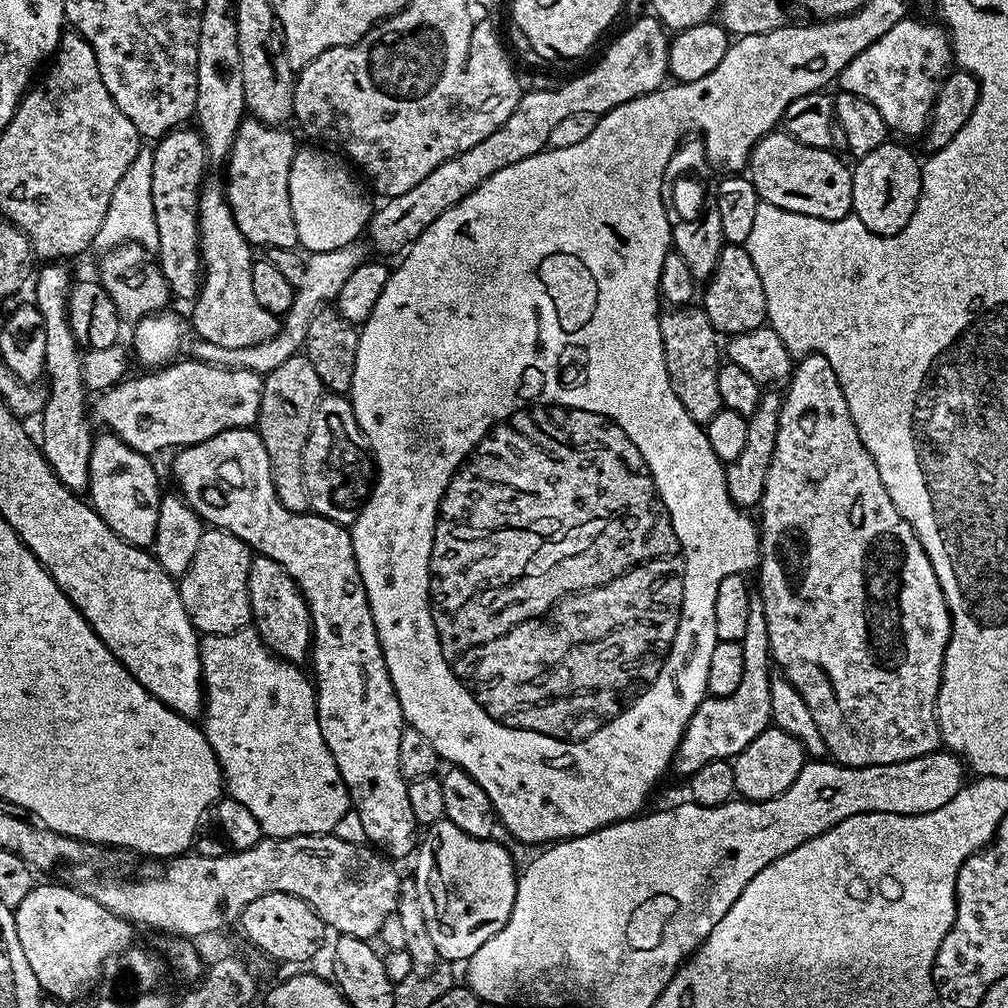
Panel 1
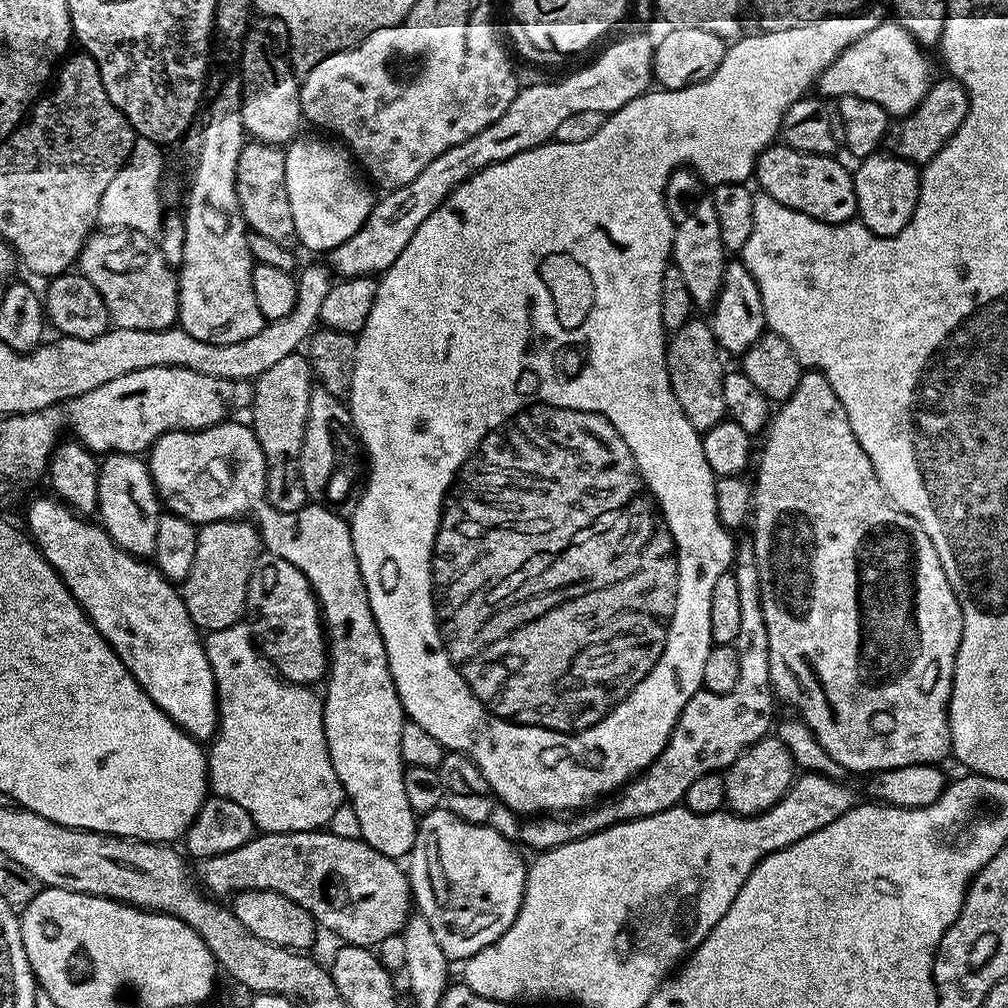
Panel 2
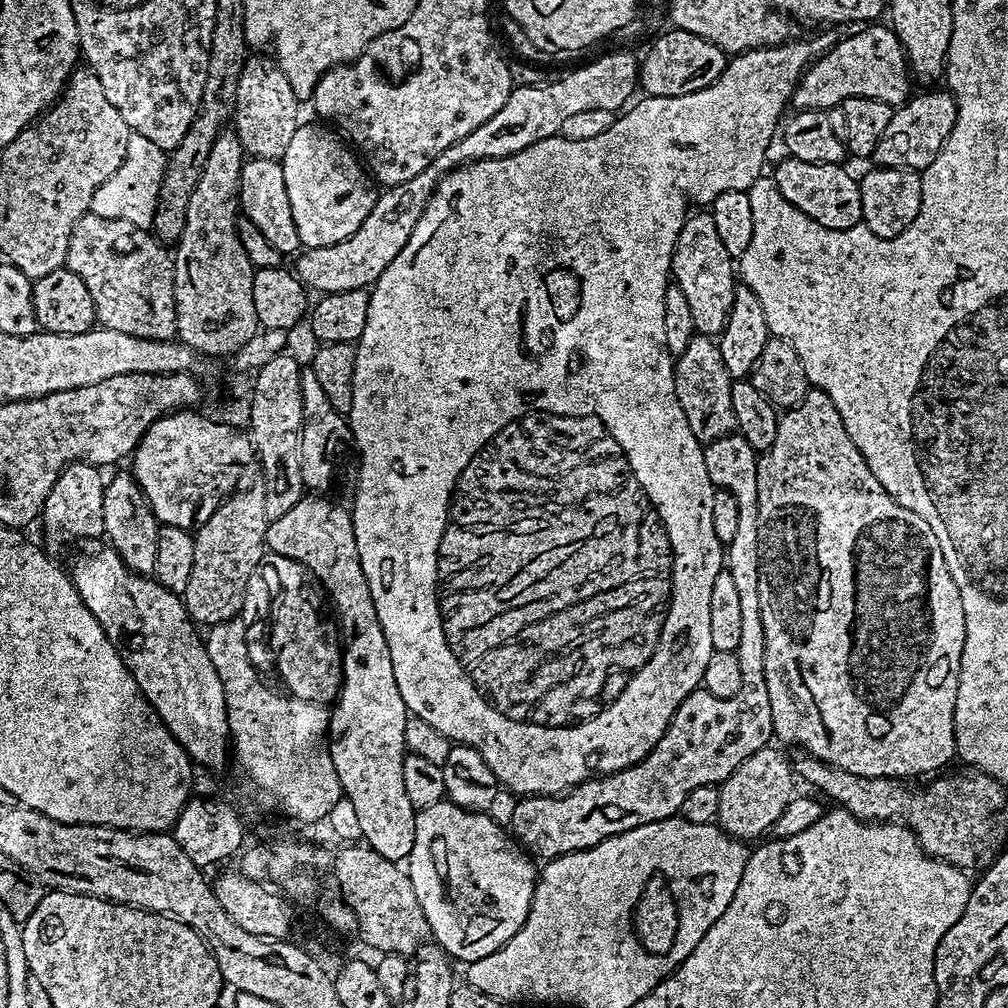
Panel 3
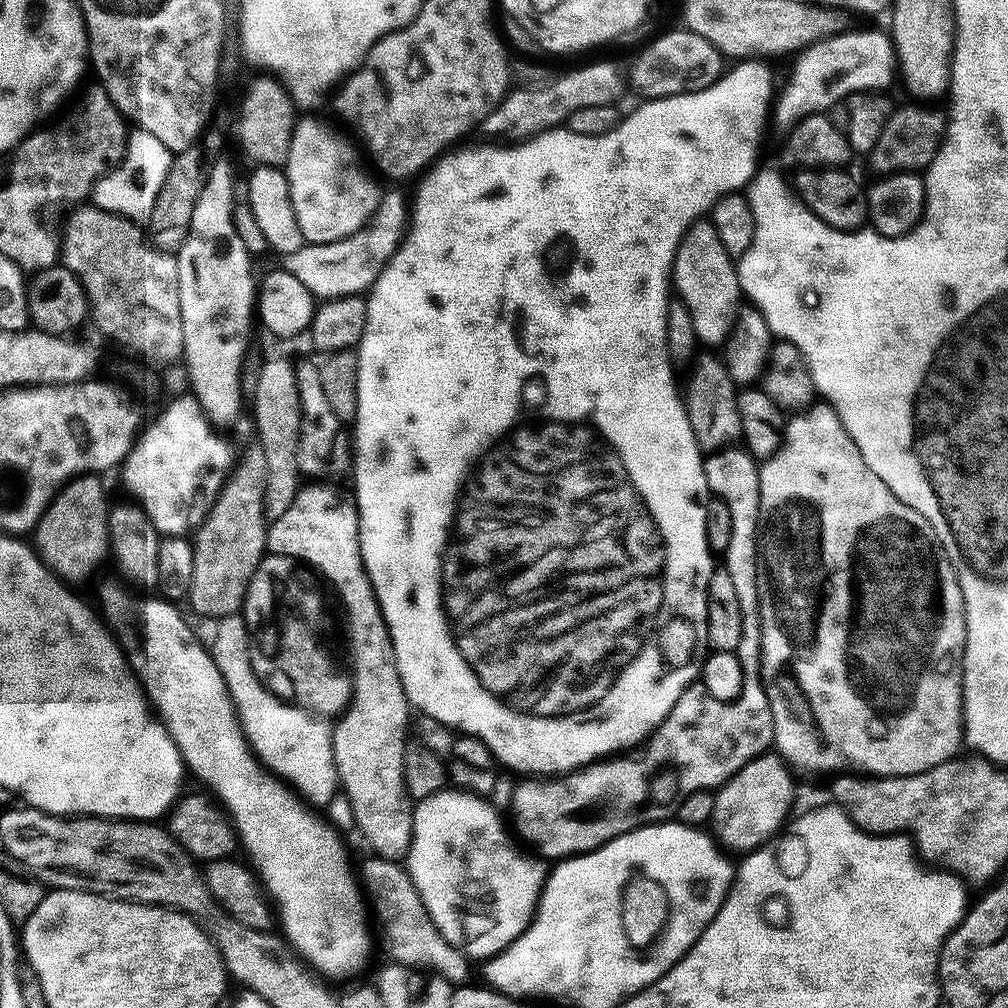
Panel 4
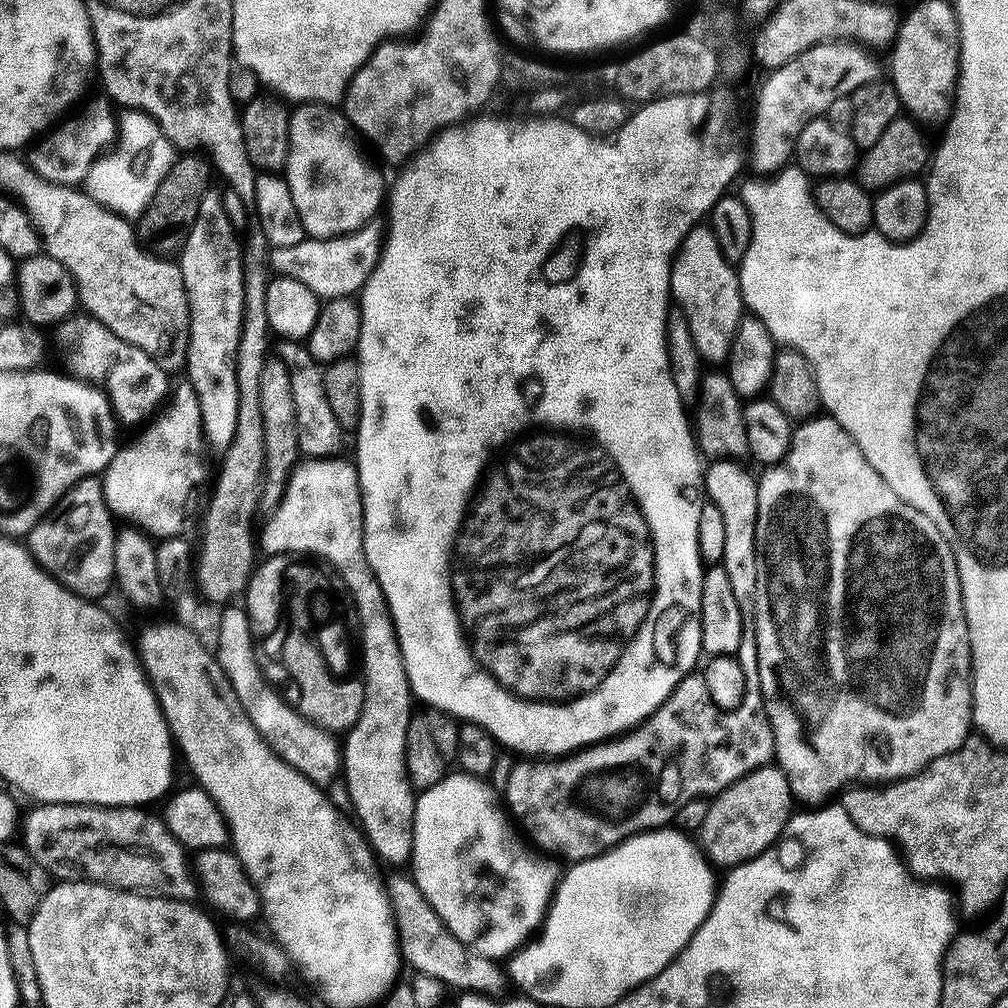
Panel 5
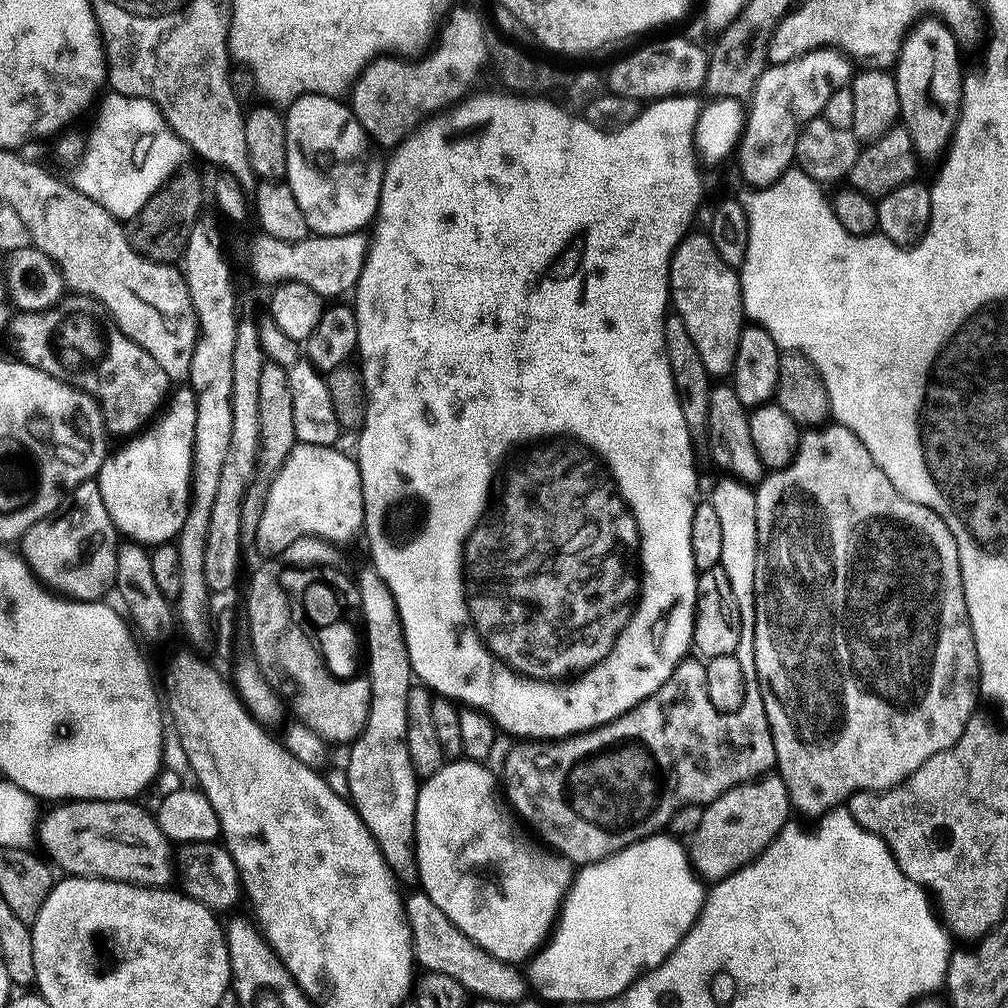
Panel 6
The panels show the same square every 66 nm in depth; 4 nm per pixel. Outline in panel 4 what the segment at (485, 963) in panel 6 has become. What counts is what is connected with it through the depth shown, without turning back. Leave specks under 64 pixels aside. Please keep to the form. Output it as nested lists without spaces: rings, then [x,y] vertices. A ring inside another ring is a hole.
[[[371,859],[364,864],[364,878],[373,894],[380,899],[380,916],[384,919],[384,936],[388,939],[389,950],[392,951],[393,957],[391,959],[395,963],[405,965],[412,970],[415,970],[415,968],[429,968],[429,973],[451,980],[453,985],[463,985],[467,981],[464,979],[468,976],[469,957],[465,956],[460,949],[454,947],[450,942],[446,942],[446,938],[442,938],[438,926],[434,926],[422,898],[418,894],[418,890],[413,886],[411,876],[397,861]]]

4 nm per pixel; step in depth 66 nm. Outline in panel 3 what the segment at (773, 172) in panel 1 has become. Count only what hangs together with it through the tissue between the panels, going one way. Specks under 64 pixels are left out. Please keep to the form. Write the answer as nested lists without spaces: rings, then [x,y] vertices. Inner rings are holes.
[[[784,158],[776,172],[774,171],[774,179],[786,202],[802,210],[802,214],[827,228],[846,230],[857,227],[864,219],[860,181],[855,175],[852,177],[846,169],[844,164],[811,164]]]

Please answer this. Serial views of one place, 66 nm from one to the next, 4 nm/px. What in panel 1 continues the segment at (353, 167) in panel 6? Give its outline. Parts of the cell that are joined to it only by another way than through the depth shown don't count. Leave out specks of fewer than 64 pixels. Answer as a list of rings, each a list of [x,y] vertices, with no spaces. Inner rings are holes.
[[[320,146],[312,147],[316,148],[301,147],[296,151],[294,162],[290,166],[290,210],[294,210],[294,226],[298,226],[299,247],[308,254],[338,250],[338,246],[357,243],[367,229],[374,211],[374,204],[368,201],[368,196],[364,193],[365,185],[356,181],[357,173],[335,151],[325,150]]]

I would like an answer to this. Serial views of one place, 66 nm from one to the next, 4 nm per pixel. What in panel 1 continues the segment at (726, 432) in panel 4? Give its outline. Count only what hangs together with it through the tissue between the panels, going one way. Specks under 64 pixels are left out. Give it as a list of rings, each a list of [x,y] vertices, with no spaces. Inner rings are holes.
[[[700,306],[669,307],[661,311],[660,329],[670,386],[674,394],[678,394],[678,402],[682,402],[686,414],[690,414],[696,424],[707,426],[710,418],[714,418],[714,414],[718,414],[722,407],[718,394],[718,370],[722,363],[721,337]]]

